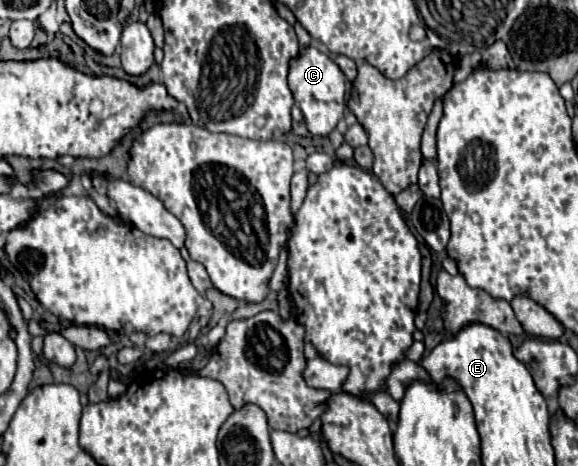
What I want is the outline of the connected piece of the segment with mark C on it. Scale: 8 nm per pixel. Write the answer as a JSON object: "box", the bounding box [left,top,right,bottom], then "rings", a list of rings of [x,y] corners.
{"box":[288,46,346,136],"rings":[[[308,46],[304,54],[298,56],[298,60],[292,62],[290,66],[290,74],[288,74],[288,84],[290,90],[294,94],[296,104],[300,106],[308,132],[312,136],[328,136],[338,120],[344,116],[344,108],[346,108],[346,100],[344,100],[344,74],[342,70],[334,64],[334,60],[322,52],[318,52],[314,46]]]}

